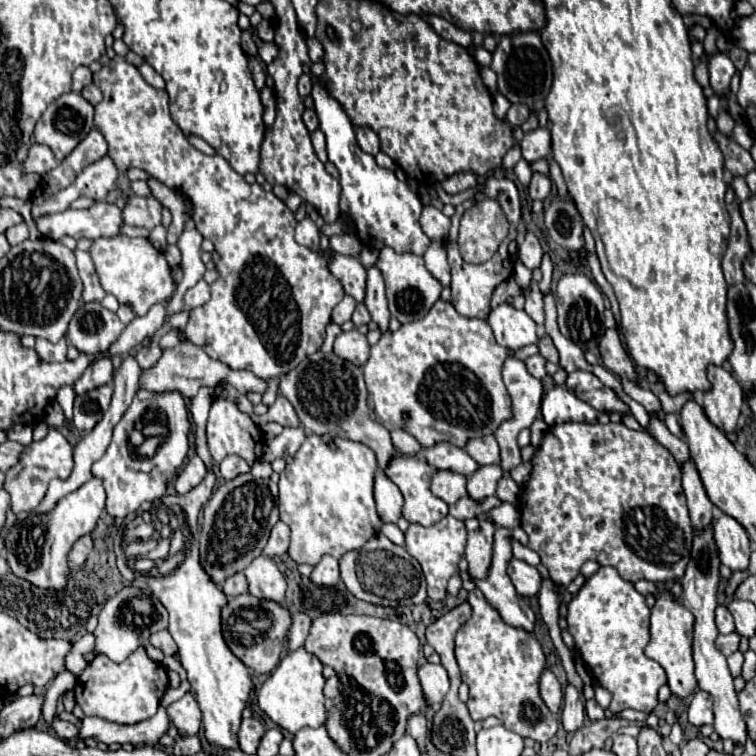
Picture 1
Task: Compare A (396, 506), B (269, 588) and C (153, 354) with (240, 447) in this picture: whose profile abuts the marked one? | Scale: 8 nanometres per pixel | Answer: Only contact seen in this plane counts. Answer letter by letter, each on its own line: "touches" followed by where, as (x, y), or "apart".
A: apart
B: apart
C: apart

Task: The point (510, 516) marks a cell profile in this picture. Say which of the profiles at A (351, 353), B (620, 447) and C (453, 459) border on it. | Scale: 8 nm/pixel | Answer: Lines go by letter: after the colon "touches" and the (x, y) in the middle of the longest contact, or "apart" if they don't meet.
A: apart
B: touches (519, 515)
C: apart

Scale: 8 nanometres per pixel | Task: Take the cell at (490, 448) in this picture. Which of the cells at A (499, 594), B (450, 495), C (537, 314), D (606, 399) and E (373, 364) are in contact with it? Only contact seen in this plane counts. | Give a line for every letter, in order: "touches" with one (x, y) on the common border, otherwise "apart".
A: apart
B: apart
C: apart
D: apart
E: touches (477, 437)

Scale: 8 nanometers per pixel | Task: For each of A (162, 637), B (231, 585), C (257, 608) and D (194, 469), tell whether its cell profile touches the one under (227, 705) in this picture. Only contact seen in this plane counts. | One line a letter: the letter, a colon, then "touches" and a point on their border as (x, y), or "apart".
A: touches (173, 640)
B: touches (223, 592)
C: touches (227, 644)
D: touches (201, 479)

